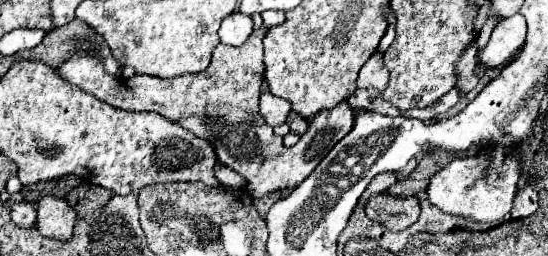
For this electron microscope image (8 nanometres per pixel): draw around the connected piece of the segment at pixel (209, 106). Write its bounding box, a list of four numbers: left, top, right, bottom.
[58,27,356,197]

